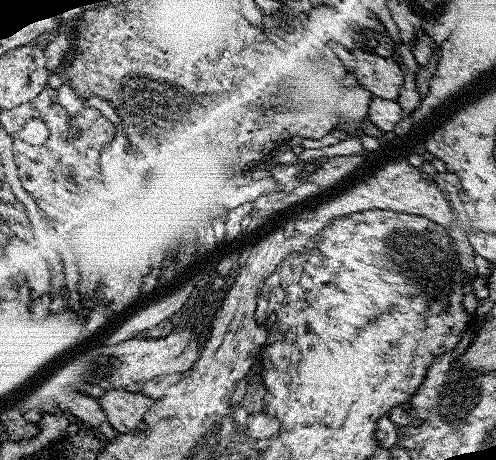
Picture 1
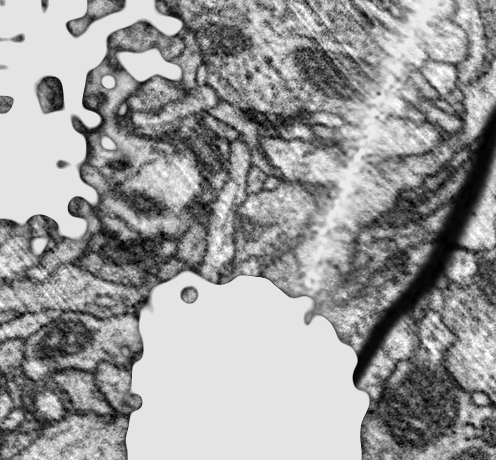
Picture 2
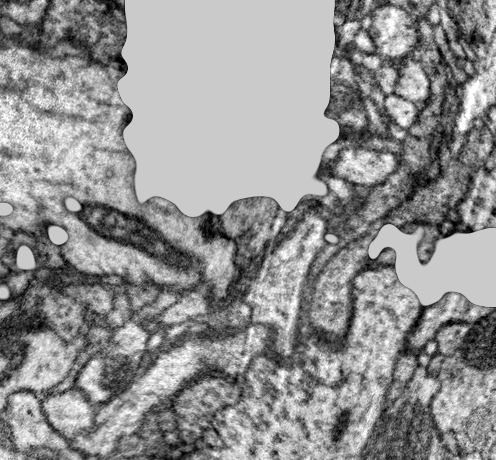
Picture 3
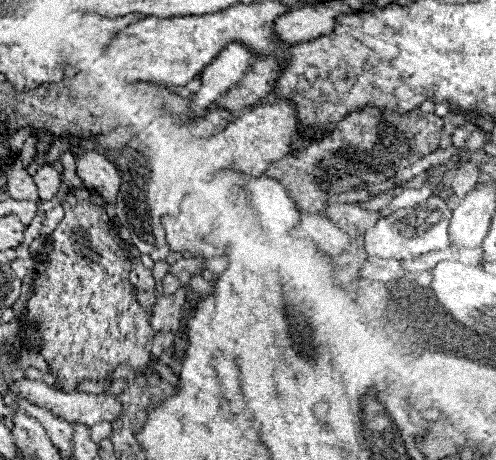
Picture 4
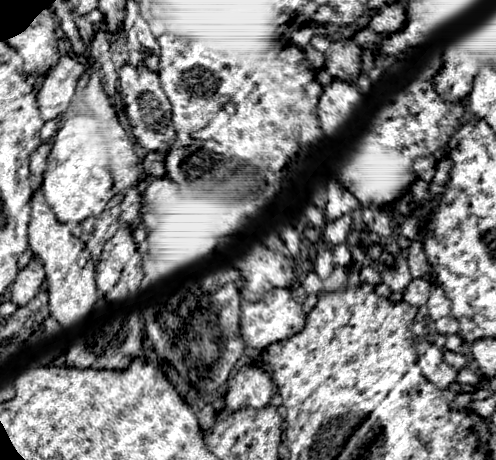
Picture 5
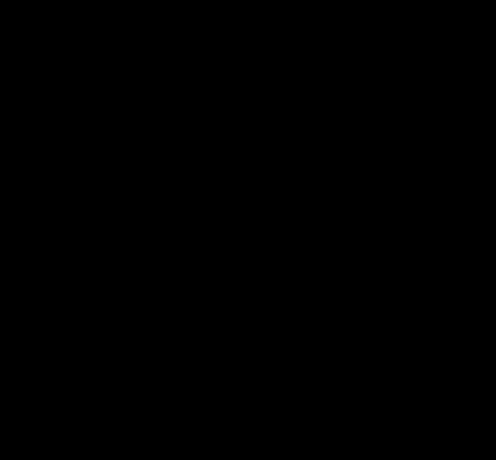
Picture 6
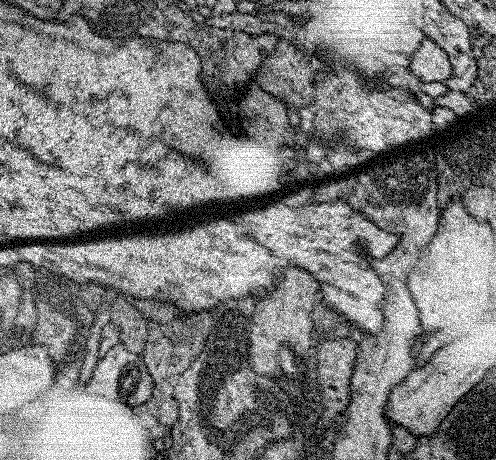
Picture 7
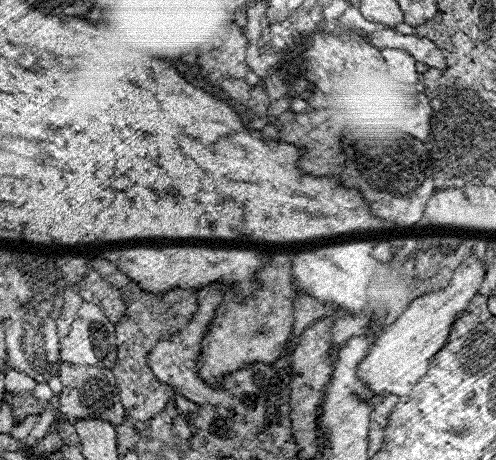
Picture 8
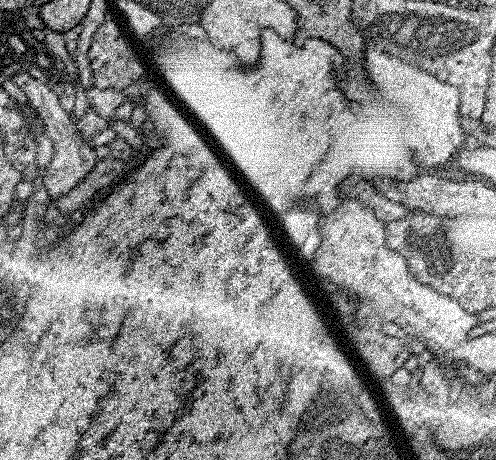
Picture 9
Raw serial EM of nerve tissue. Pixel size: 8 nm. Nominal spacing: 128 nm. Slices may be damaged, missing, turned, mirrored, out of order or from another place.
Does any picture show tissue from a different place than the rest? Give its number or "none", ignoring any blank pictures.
5

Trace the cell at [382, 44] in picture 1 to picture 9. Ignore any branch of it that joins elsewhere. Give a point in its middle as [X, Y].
[62, 13]

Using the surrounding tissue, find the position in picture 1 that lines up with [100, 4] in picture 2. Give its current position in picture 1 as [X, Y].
[28, 90]

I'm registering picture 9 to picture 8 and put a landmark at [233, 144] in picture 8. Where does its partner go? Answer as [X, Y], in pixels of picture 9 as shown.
[176, 189]

